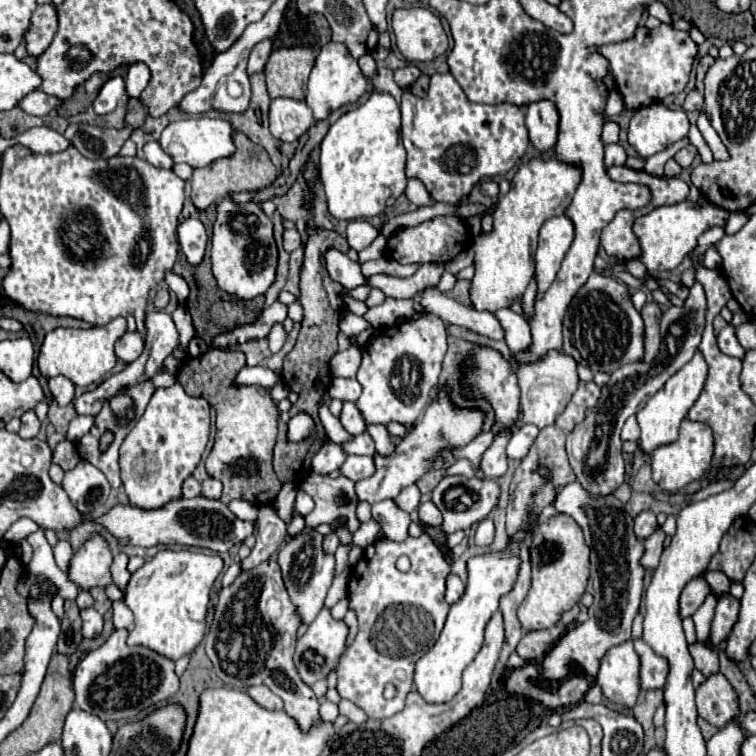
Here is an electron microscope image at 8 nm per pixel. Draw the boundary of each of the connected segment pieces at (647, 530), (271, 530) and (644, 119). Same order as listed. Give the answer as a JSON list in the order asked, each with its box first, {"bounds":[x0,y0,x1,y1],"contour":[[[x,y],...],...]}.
[{"bounds":[635,510,657,538],"contour":[[[645,510],[635,518],[635,534],[639,538],[647,538],[655,528],[657,528],[657,520],[651,510]]]},{"bounds":[243,506,287,570],"contour":[[[261,506],[257,518],[257,542],[251,554],[243,560],[243,570],[255,568],[257,564],[269,560],[269,556],[277,552],[279,546],[285,542],[285,536],[287,524],[277,516],[271,506]]]},{"bounds":[629,104,689,158],"contour":[[[651,104],[633,114],[629,124],[629,144],[641,158],[649,158],[689,132],[689,120],[683,110],[671,110],[663,104]]]}]

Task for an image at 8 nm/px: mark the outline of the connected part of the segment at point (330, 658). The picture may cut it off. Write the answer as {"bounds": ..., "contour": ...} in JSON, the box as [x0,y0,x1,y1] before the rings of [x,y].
{"bounds":[295,608,349,686],"contour":[[[323,608],[317,614],[317,618],[309,624],[309,630],[305,632],[305,636],[297,640],[297,650],[295,650],[295,666],[301,680],[307,686],[313,686],[317,680],[327,678],[327,674],[337,668],[341,656],[347,650],[347,636],[349,636],[349,626],[345,624],[345,620],[335,620],[329,608]]]}

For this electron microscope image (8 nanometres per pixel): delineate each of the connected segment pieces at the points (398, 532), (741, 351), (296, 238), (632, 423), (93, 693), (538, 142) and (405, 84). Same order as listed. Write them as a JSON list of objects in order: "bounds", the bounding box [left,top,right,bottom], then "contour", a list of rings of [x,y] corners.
[{"bounds":[373,500,411,542],"contour":[[[383,500],[383,502],[373,504],[373,518],[381,524],[381,530],[385,532],[389,540],[401,542],[409,536],[407,534],[407,528],[411,522],[409,514],[397,508],[393,500]]]},{"bounds":[717,324,745,358],"contour":[[[727,324],[719,336],[717,336],[717,342],[719,342],[719,348],[723,354],[727,356],[735,356],[735,358],[743,358],[745,356],[745,348],[739,344],[737,336],[735,336],[735,328],[731,324]]]},{"bounds":[283,228,301,252],"contour":[[[291,228],[291,230],[285,230],[283,234],[283,246],[287,252],[293,252],[295,248],[301,246],[301,234],[297,228]]]},{"bounds":[621,416,639,440],"contour":[[[635,416],[627,418],[623,430],[621,430],[621,440],[637,440],[639,438],[639,424],[635,420]]]},{"bounds":[75,630,179,720],"contour":[[[115,630],[105,644],[89,652],[77,666],[75,702],[101,720],[133,720],[133,716],[161,700],[171,698],[179,688],[173,660],[143,646],[127,646],[127,630]]]},{"bounds":[525,100,559,152],"contour":[[[539,100],[527,104],[525,126],[529,140],[539,152],[547,152],[555,146],[559,134],[559,112],[551,100]]]},{"bounds":[395,66,421,90],"contour":[[[407,66],[407,68],[399,68],[399,70],[395,70],[395,82],[403,88],[403,90],[409,90],[411,88],[411,84],[417,80],[421,76],[421,72],[419,72],[419,68],[417,66]]]}]

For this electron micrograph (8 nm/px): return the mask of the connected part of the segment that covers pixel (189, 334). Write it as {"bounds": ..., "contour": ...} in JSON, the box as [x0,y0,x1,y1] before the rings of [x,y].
{"bounds":[171,306,195,350],"contour":[[[177,306],[177,310],[171,314],[173,320],[175,320],[175,326],[181,334],[181,342],[179,342],[179,348],[181,350],[187,350],[191,338],[195,336],[195,328],[193,328],[193,322],[191,322],[191,314],[185,306]]]}

